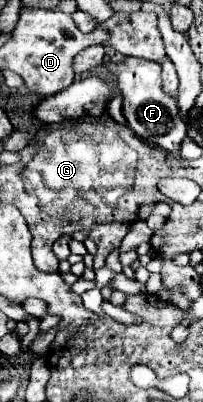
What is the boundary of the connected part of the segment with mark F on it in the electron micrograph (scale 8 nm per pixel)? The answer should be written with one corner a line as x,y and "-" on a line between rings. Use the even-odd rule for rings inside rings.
125,57
121,63
105,59
105,65
109,67
109,73
117,79
117,87
123,95
123,115
133,133
137,137
143,137
149,145
161,147
163,151
169,153
179,151
179,145
187,135
187,127
185,121
181,119
177,101
173,97
167,97
167,93
163,93
161,65
155,61
135,57

